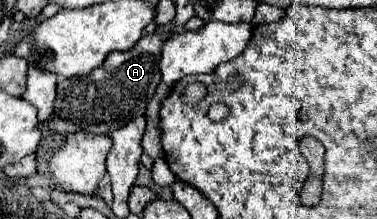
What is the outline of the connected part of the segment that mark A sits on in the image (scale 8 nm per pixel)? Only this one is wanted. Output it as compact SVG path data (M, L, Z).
M154 32L142 36L134 48L126 52L112 52L100 68L96 68L90 76L82 78L64 78L58 82L58 98L56 98L56 116L48 124L40 124L44 134L70 134L76 130L86 130L92 134L110 134L122 124L130 122L136 116L144 116L150 98L154 96L156 86L160 84L160 52L164 42L174 36L172 32Z

